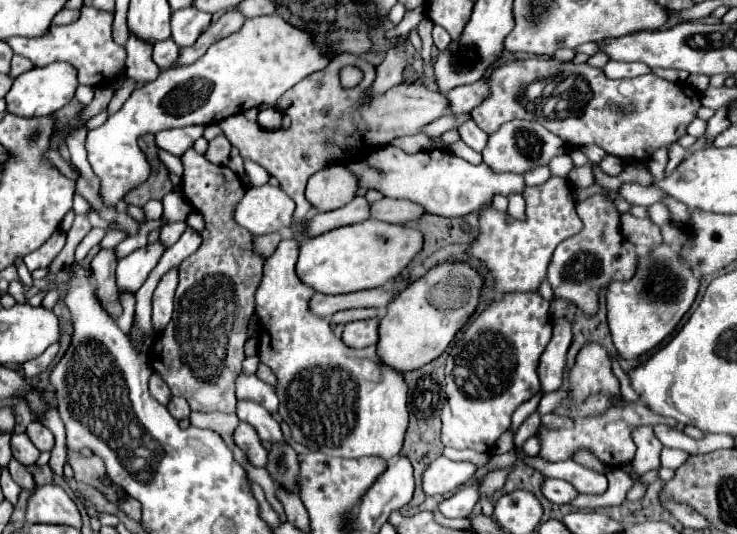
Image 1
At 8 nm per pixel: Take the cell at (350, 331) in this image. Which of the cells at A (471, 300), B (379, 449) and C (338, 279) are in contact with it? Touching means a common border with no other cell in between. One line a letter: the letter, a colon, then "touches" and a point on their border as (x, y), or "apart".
A: touches (377, 331)
B: touches (352, 347)
C: apart

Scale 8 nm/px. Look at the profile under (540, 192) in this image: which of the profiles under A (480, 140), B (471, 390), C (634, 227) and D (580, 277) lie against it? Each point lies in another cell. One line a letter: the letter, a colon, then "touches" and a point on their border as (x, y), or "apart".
A: apart
B: touches (521, 292)
C: apart
D: touches (566, 239)

